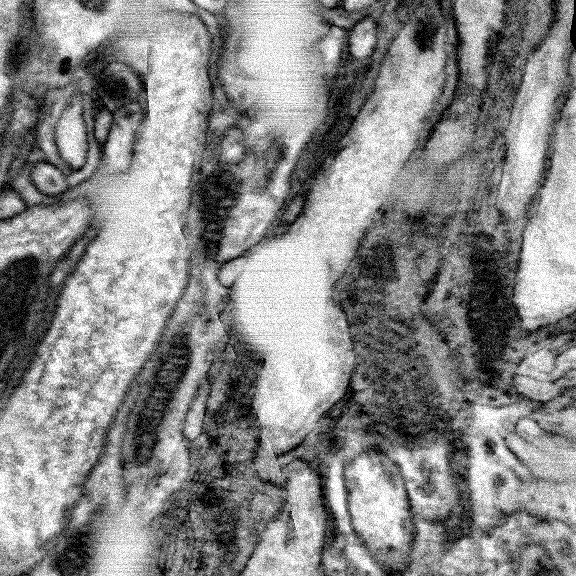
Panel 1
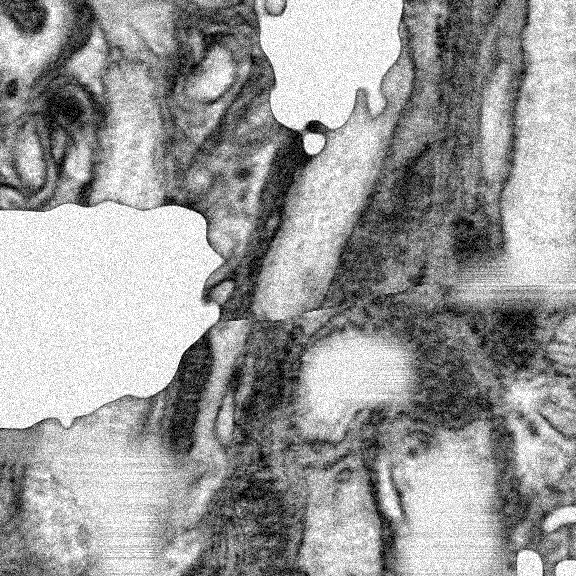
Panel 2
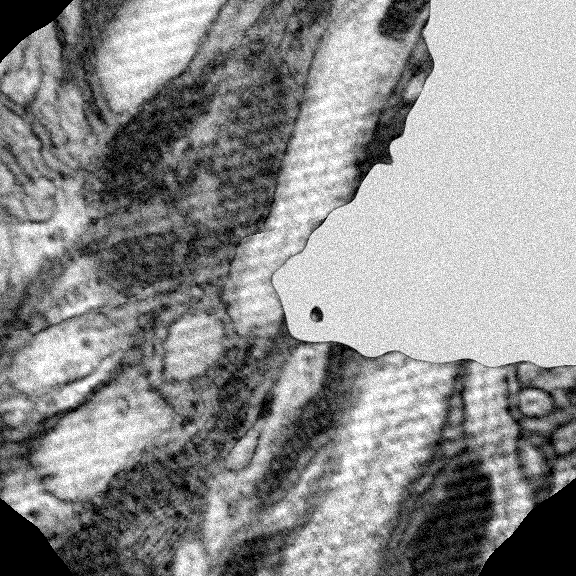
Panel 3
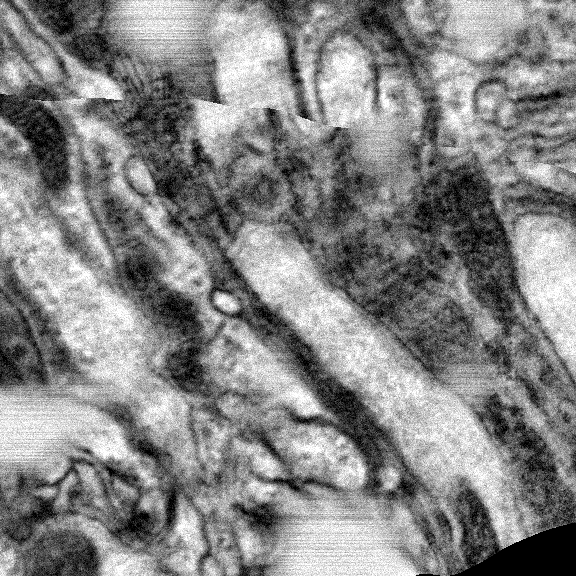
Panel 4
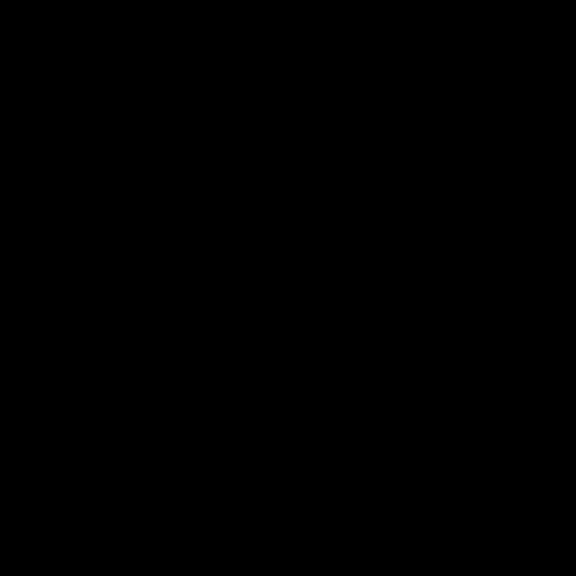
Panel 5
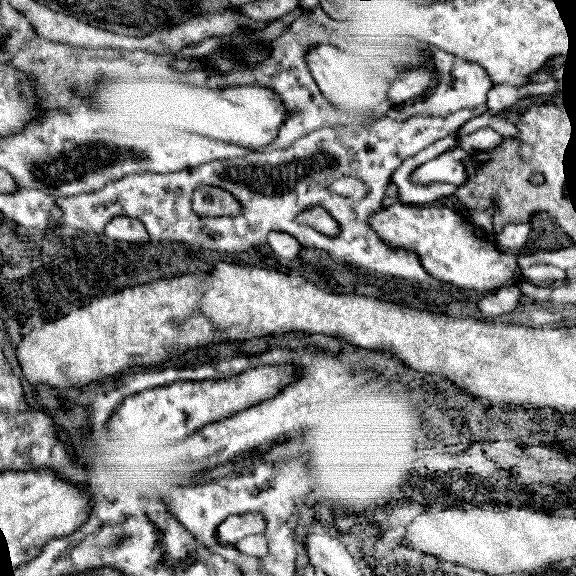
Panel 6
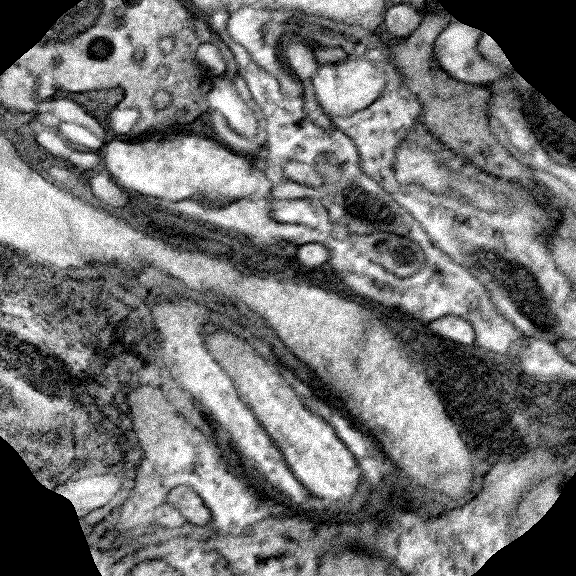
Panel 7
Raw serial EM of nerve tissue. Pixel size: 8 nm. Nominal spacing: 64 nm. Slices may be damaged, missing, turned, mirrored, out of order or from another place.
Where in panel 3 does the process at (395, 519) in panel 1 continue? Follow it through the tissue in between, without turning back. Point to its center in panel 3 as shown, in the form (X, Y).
(56, 355)

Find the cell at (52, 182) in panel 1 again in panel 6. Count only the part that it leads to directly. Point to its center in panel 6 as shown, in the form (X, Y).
(339, 2)

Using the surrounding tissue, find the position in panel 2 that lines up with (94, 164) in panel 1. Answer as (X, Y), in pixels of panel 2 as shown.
(55, 181)

